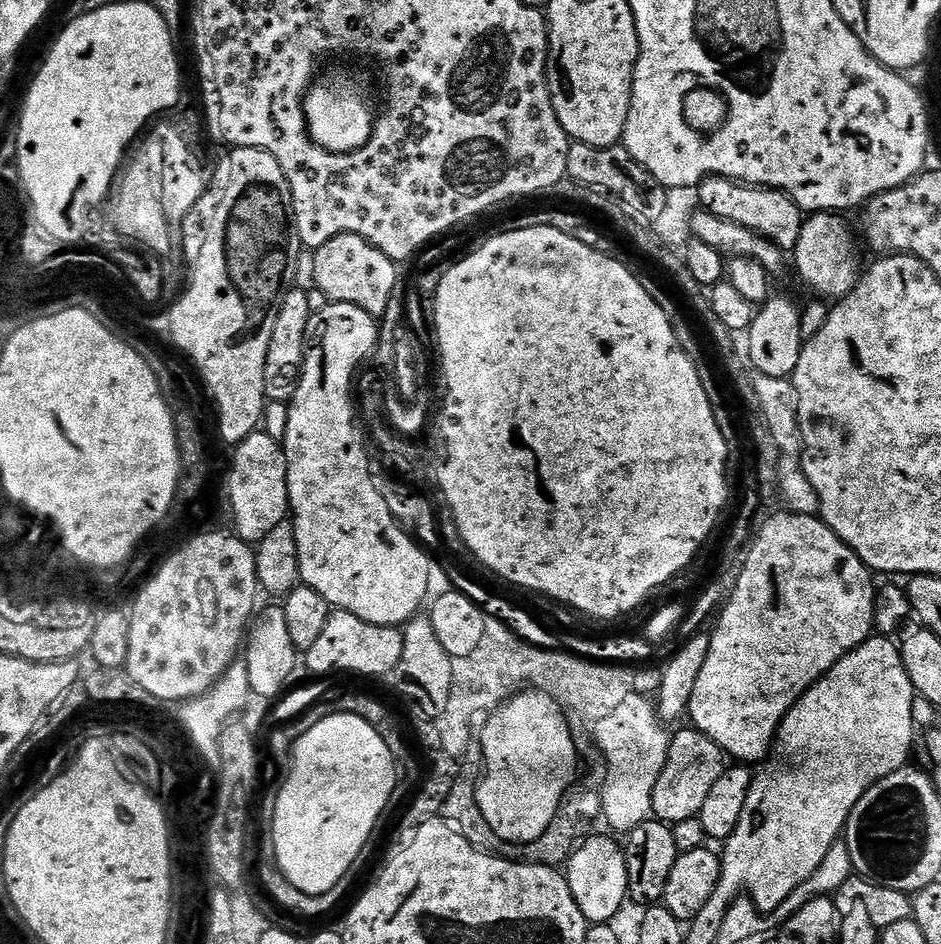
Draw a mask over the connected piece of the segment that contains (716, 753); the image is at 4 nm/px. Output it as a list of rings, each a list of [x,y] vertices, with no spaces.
[[[694,726],[687,727],[672,736],[666,766],[656,773],[656,780],[652,784],[651,815],[667,825],[699,816],[710,790],[714,790],[714,782],[722,778],[726,767],[726,757],[721,748],[705,732],[700,732]]]

